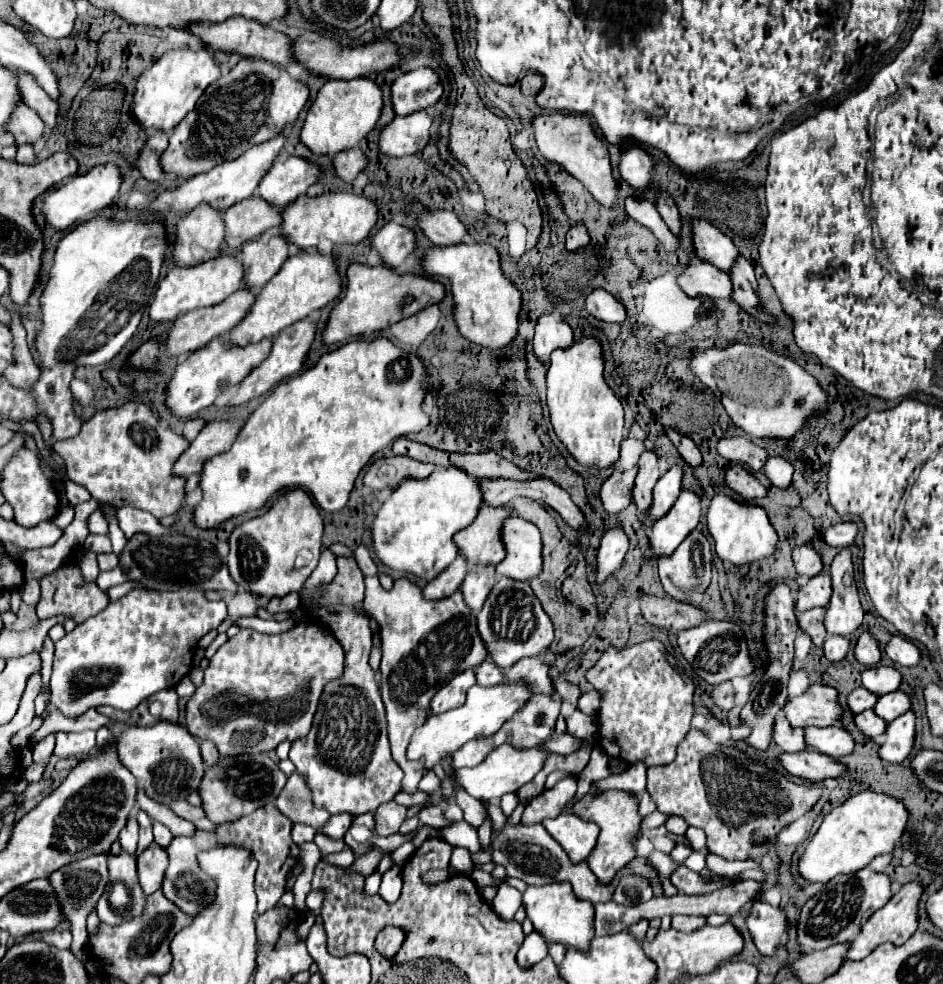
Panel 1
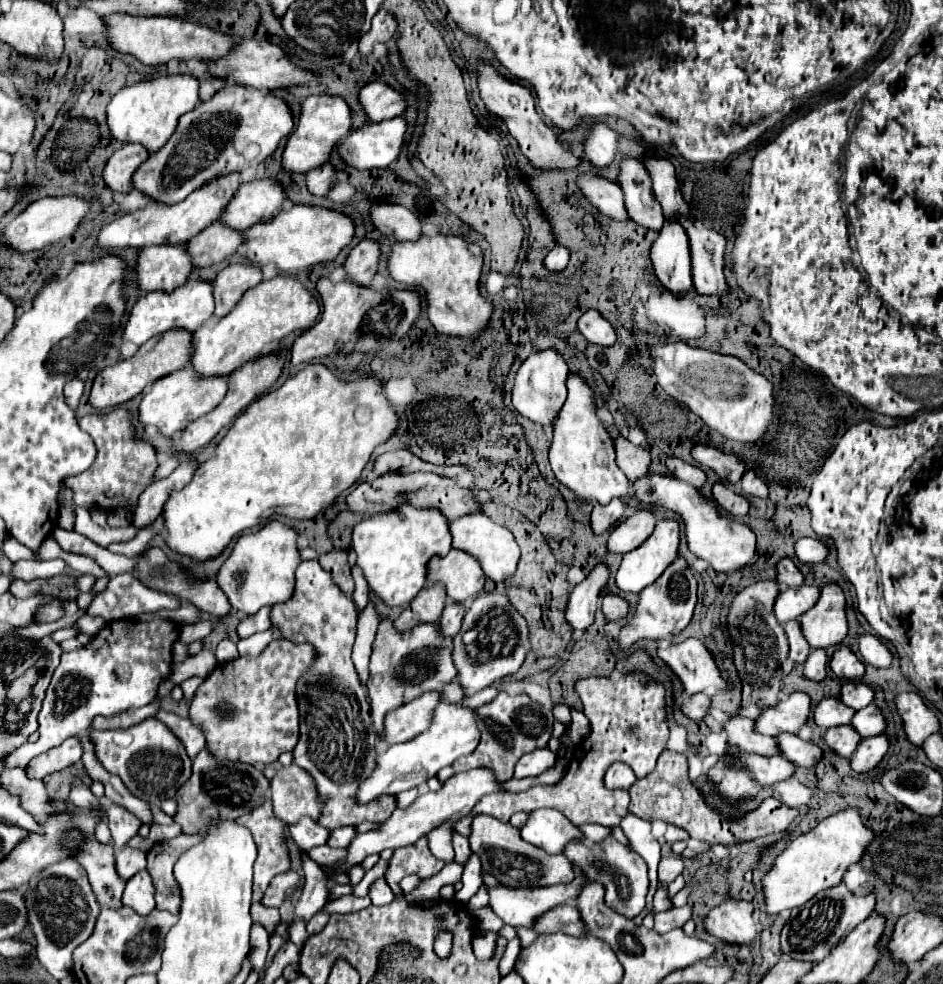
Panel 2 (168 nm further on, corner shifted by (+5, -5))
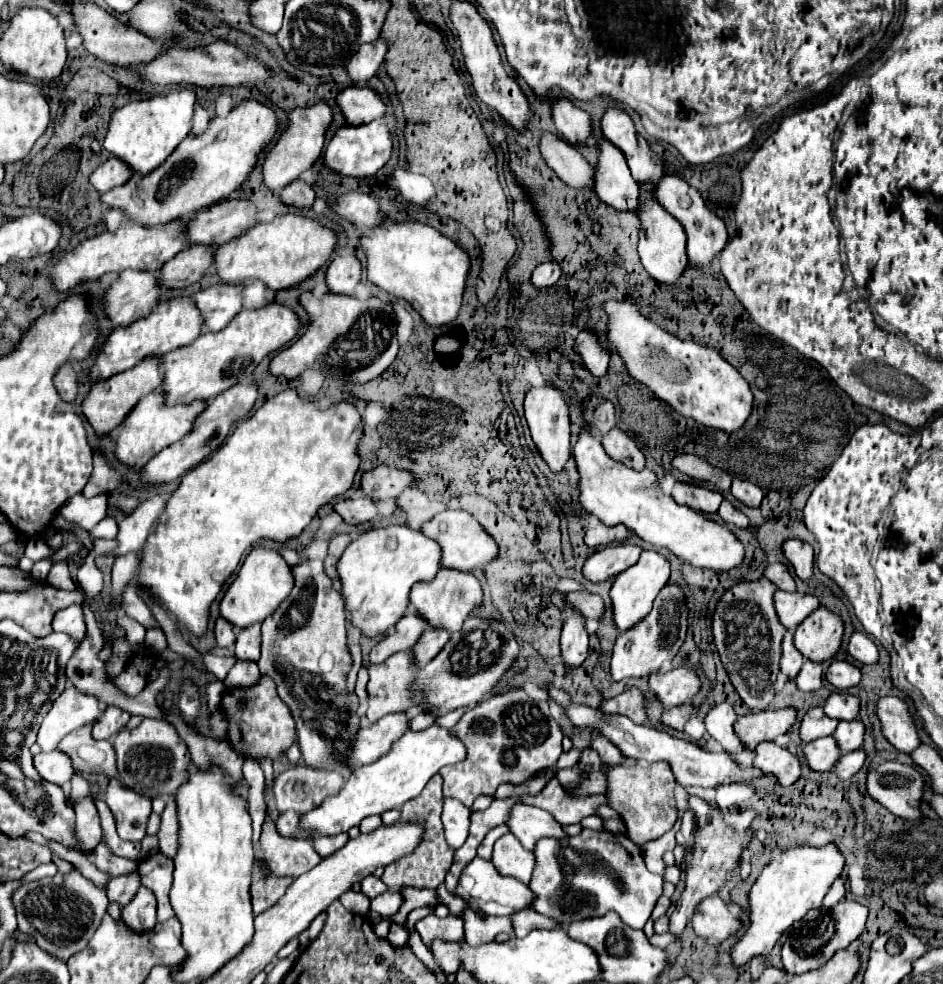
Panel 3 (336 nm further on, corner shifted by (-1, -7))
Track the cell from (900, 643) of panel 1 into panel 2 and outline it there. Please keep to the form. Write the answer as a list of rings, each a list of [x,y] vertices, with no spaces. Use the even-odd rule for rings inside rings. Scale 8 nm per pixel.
[[[870,633],[860,635],[858,653],[860,653],[862,661],[872,667],[890,667],[890,663],[892,663],[892,653],[888,651],[888,647]]]

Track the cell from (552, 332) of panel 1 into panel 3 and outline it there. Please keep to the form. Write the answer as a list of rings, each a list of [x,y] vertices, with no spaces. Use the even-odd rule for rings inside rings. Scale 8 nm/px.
[[[554,385],[528,389],[524,399],[524,415],[540,455],[544,457],[544,461],[550,465],[552,471],[560,471],[570,457],[570,411],[564,393]]]

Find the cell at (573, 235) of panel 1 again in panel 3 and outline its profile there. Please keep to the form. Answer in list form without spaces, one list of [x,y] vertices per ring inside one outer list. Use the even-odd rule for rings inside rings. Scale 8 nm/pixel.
[[[548,261],[548,263],[542,263],[542,265],[538,265],[538,267],[534,269],[530,281],[532,281],[538,289],[544,289],[544,287],[552,287],[552,285],[560,279],[560,275],[562,275],[562,273],[560,273],[560,265]]]

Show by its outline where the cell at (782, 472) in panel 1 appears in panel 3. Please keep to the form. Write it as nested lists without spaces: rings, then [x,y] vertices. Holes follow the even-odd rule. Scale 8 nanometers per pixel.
[[[734,479],[730,491],[734,497],[738,497],[748,507],[760,507],[762,497],[764,497],[764,493],[760,491],[758,485],[754,485],[750,481],[742,481],[742,479]]]

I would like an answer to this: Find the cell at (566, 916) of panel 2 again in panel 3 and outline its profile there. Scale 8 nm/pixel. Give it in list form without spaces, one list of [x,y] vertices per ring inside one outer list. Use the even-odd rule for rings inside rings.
[[[524,909],[512,915],[512,923],[516,929],[516,937],[528,935],[532,929],[560,929],[560,923],[554,919],[546,919],[546,915],[538,915],[538,911]]]

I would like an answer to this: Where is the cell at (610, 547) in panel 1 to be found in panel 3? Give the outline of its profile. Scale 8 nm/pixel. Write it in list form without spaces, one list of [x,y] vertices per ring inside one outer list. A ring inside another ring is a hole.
[[[572,611],[562,627],[562,655],[566,661],[566,667],[578,667],[588,655],[588,637],[590,633],[586,631],[586,619],[578,613]]]

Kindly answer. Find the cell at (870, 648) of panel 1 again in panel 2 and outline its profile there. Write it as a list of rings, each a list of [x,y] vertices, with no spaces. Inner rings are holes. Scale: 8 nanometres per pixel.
[[[840,647],[834,651],[834,655],[830,657],[830,671],[838,677],[838,679],[860,679],[864,675],[864,663],[858,661],[858,657],[848,649],[848,647]]]

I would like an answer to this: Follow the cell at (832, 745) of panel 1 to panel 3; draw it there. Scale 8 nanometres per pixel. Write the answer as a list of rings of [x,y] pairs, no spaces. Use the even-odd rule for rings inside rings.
[[[772,741],[760,743],[756,747],[754,767],[762,769],[766,775],[776,775],[782,785],[792,785],[802,775],[802,761],[790,753],[786,747],[780,747]]]

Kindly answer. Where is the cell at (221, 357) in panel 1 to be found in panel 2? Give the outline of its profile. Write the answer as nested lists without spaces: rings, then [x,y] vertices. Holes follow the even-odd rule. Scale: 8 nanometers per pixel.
[[[184,367],[158,379],[150,387],[150,391],[144,393],[138,405],[138,421],[144,427],[148,425],[158,427],[158,431],[164,437],[172,437],[174,433],[186,429],[186,425],[190,425],[198,417],[210,413],[210,409],[214,409],[214,405],[218,405],[218,401],[222,401],[224,395],[226,395],[226,381],[194,381],[194,373],[190,373],[190,369]]]

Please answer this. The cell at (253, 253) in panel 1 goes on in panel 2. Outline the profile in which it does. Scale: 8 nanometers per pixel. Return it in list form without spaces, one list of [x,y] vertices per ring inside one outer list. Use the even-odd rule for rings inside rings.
[[[228,265],[224,267],[216,279],[212,281],[212,293],[216,311],[214,317],[224,317],[234,309],[234,305],[240,301],[242,293],[252,289],[262,281],[260,269],[254,269],[254,265]]]

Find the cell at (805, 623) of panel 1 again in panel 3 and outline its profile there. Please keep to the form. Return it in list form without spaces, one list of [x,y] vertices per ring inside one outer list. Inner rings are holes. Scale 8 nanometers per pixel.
[[[786,631],[782,639],[782,661],[780,661],[780,671],[786,673],[788,677],[796,677],[800,673],[800,667],[804,663],[804,657],[800,651],[796,651],[796,645],[792,643],[792,631]]]

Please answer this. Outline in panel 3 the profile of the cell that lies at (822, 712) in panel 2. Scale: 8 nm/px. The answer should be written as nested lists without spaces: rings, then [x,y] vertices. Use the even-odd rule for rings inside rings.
[[[814,707],[802,719],[800,737],[804,743],[810,743],[814,739],[832,735],[832,731],[836,731],[836,727],[838,727],[836,719],[828,719],[828,715],[824,715],[822,707]]]

